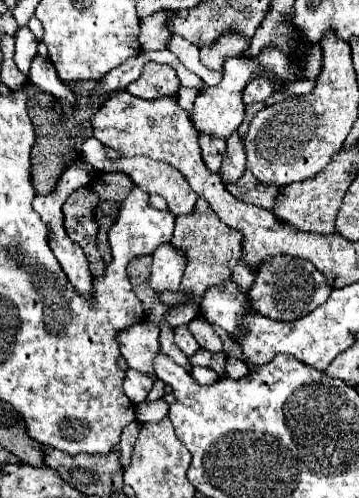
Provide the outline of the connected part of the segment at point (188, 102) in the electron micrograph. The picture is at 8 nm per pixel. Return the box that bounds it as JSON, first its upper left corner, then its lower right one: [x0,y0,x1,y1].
[179,87,199,113]

